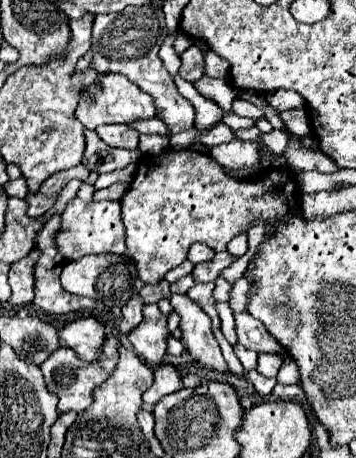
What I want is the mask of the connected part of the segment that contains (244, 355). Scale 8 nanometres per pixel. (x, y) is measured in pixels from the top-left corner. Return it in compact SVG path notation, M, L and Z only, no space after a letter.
M237 342L237 346L233 346L233 348L235 348L235 354L237 354L237 358L241 360L241 364L243 364L245 372L249 372L249 370L257 368L257 352L243 348L239 342Z

